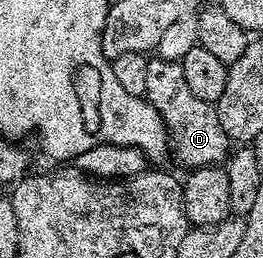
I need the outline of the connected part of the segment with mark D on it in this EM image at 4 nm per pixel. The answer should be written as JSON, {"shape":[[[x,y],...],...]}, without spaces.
{"shape":[[[160,57],[150,58],[147,65],[147,89],[144,98],[163,117],[165,126],[169,128],[171,155],[185,166],[216,167],[224,164],[231,154],[231,140],[223,133],[223,125],[219,125],[219,113],[216,106],[202,101],[191,93],[187,81],[183,78],[180,62],[165,60]]]}

